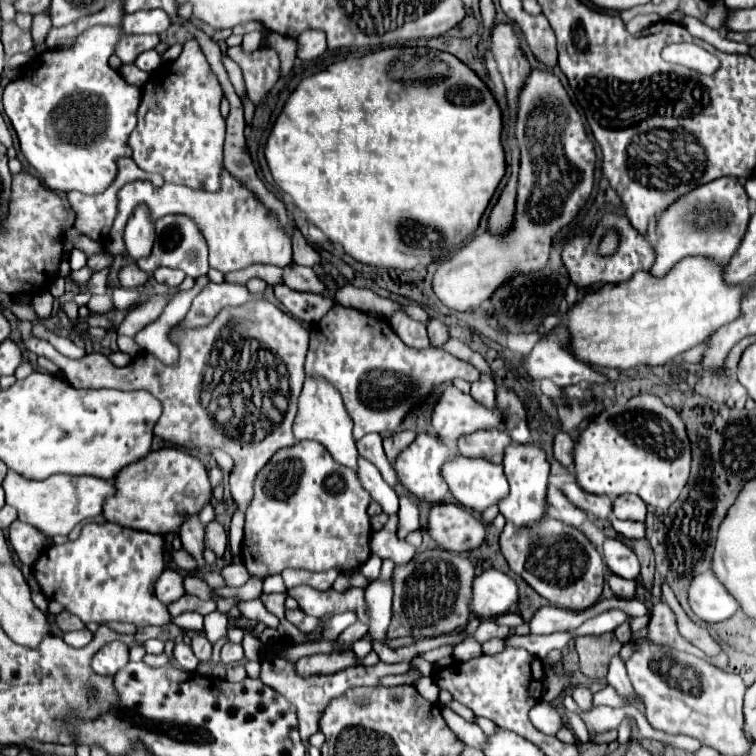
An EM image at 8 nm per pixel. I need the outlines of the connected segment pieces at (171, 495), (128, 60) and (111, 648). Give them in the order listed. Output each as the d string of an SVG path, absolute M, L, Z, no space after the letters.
M161 448L157 452L149 452L149 456L139 462L129 464L117 474L115 488L115 496L105 502L103 516L113 524L159 536L179 532L185 518L199 514L213 496L205 464L177 448Z
M125 36L115 54L121 58L123 64L133 64L137 60L137 56L141 52L147 52L147 50L153 50L155 46L159 44L159 36Z
M109 642L93 656L91 668L101 676L115 676L125 664L129 664L129 648L123 642Z

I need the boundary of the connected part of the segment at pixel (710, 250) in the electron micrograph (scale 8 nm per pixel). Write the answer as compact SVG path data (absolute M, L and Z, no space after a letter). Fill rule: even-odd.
M725 176L715 182L705 184L701 188L695 188L685 198L677 200L657 220L657 244L655 244L657 260L651 268L651 274L665 276L673 268L673 264L677 264L685 256L711 256L711 258L727 264L731 260L731 256L737 252L737 248L745 236L749 218L751 218L749 198L747 198L747 192L745 192L741 180L737 180L733 176ZM701 208L721 208L721 214L715 210L705 210L697 218L697 212L701 212ZM701 230L707 230L707 232L701 232ZM711 230L717 230L717 232L711 232Z

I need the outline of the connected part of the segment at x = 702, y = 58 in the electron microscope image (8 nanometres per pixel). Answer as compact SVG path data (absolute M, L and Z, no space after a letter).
M681 42L681 44L669 44L663 48L661 52L663 60L667 62L675 62L675 64L683 64L687 68L693 68L701 74L713 74L719 68L719 60L709 54L707 50L703 50L701 46L693 44L693 42Z

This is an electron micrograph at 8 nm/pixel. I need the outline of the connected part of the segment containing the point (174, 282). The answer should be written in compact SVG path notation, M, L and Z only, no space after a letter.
M157 268L153 276L159 284L165 284L169 288L175 288L185 280L185 274L181 270L173 270L173 268Z

